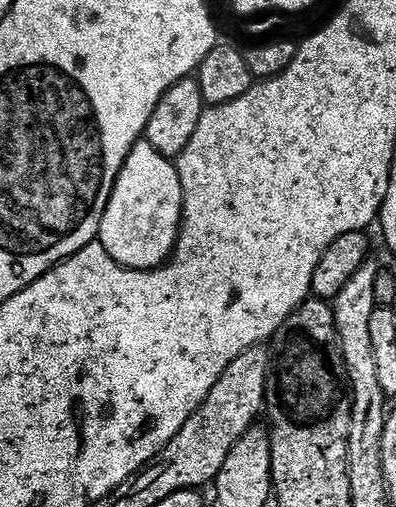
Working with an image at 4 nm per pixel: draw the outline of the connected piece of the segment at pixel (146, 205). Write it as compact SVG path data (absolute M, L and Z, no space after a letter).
M142 138L130 150L118 174L102 214L99 244L123 268L137 268L143 272L159 268L161 264L168 263L176 248L183 217L184 195L175 163L169 157L158 154L158 150Z

